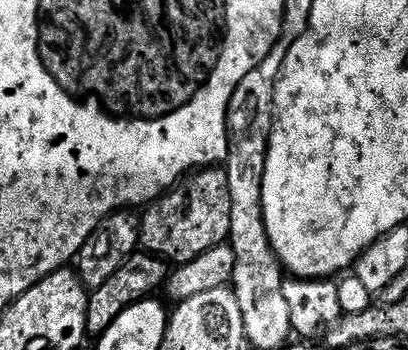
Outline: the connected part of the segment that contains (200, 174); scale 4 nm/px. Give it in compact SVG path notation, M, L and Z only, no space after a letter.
M217 165L186 174L175 187L169 188L160 199L148 204L139 219L140 246L151 255L160 255L173 265L180 265L207 253L207 249L219 246L229 238L231 229L231 188L227 185L227 173Z

